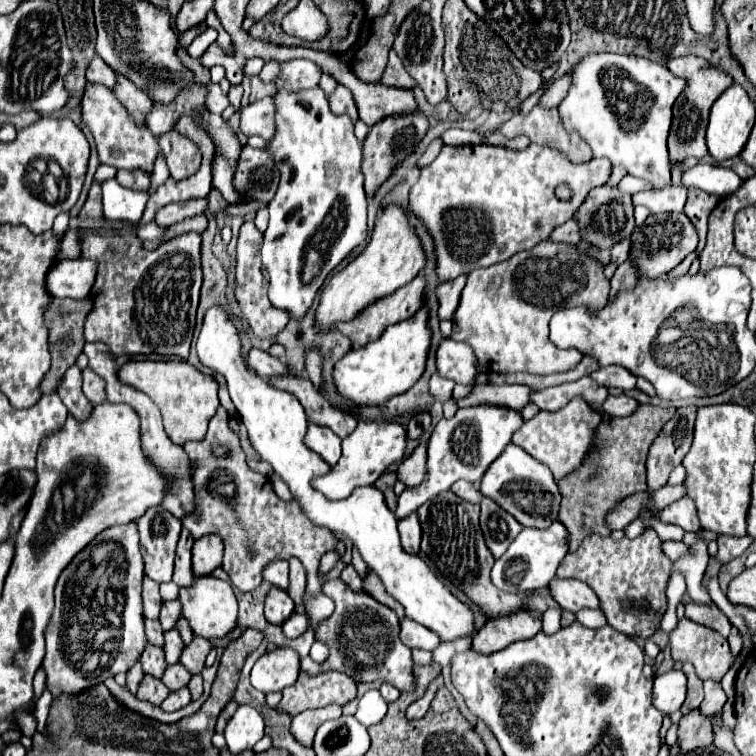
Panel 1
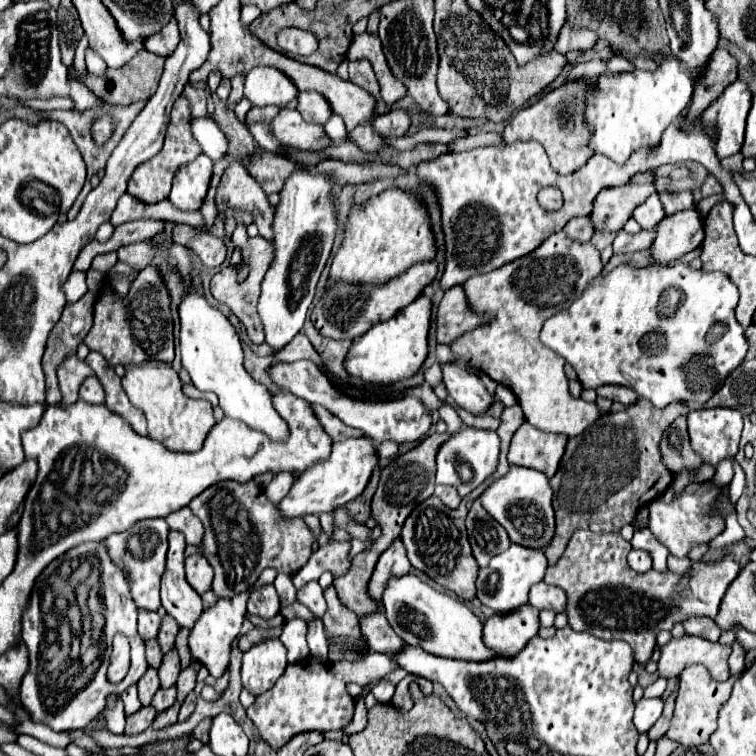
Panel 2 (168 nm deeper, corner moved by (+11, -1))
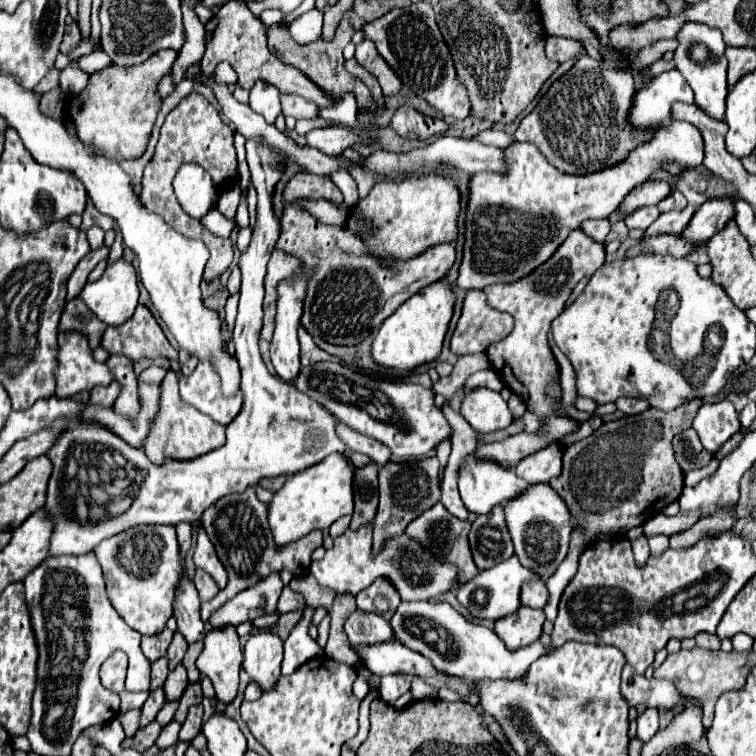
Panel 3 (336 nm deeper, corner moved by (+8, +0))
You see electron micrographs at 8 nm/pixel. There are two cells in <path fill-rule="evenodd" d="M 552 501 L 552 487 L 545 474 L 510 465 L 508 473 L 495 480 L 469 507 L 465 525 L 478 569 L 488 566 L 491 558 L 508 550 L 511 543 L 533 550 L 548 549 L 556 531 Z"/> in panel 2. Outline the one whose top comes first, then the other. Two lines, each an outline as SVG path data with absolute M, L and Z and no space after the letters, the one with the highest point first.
M510 465L504 477L495 480L479 496L479 501L499 524L504 527L511 543L533 550L548 549L555 539L556 518L552 507L553 491L549 479L542 472Z
M479 499L469 507L465 525L472 555L478 569L488 566L491 558L505 552L511 546L510 537L498 521L482 506Z

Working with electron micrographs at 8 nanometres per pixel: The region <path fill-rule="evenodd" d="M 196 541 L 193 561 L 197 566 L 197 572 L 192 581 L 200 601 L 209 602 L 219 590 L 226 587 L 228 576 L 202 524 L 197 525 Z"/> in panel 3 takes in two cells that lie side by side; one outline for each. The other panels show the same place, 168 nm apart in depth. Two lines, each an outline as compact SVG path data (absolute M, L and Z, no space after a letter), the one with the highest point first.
M202 524L197 525L197 544L193 553L193 561L197 568L203 569L216 582L220 590L226 587L228 581L227 572L219 561L213 543L208 539L207 533Z
M197 568L193 580L196 590L199 594L201 602L209 602L217 593L220 587L216 586L216 582L203 569Z

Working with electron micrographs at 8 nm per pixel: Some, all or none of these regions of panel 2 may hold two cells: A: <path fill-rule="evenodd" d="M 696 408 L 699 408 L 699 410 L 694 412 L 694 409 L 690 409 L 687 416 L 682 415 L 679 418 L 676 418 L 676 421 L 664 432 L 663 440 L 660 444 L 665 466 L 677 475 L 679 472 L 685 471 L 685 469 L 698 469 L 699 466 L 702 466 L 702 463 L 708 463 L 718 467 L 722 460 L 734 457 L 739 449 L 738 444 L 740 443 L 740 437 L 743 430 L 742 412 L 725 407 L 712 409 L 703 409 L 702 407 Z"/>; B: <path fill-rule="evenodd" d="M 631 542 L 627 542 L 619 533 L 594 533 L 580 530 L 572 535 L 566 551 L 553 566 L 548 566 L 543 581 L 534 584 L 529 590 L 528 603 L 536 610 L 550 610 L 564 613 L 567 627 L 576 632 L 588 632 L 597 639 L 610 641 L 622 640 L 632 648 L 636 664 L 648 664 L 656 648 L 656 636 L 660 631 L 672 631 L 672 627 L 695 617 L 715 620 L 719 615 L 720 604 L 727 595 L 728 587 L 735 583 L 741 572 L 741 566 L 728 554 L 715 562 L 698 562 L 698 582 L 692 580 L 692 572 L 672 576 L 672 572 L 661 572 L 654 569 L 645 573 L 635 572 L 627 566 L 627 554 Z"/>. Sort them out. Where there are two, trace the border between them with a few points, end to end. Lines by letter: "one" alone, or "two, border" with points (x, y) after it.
A: two, border (687, 416), (686, 429), (691, 448), (703, 462)
B: two, border (543, 580), (545, 583), (556, 585), (563, 591), (566, 597), (563, 612)

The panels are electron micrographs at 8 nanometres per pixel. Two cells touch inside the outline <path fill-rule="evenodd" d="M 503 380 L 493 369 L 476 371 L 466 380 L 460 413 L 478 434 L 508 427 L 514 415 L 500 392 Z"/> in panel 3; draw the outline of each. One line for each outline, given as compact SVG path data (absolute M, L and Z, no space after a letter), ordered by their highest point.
M482 369L476 371L466 380L466 388L487 387L493 391L501 392L503 389L503 380L493 371L493 369Z
M465 387L464 390L460 413L479 435L503 430L514 421L500 392L487 387Z

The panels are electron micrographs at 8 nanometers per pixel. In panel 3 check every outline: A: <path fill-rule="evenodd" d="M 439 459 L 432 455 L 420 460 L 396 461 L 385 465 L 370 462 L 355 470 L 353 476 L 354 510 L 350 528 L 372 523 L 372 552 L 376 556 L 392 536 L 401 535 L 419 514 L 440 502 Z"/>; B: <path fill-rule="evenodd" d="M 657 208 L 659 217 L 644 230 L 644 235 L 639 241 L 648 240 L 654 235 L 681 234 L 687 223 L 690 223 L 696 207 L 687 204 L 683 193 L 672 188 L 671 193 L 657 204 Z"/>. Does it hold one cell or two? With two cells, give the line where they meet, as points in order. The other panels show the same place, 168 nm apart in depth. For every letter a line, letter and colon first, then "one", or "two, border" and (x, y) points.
A: two, border (380, 466), (377, 472), (377, 507), (372, 522)
B: two, border (687, 204), (680, 210), (674, 209), (660, 213)

